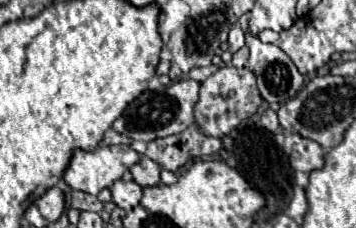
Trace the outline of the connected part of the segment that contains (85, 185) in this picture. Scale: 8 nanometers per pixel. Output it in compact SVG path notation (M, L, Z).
M107 145L107 147L97 147L95 151L75 151L63 179L71 189L79 189L91 195L97 195L101 189L111 187L117 179L123 177L123 173L135 165L141 159L137 151L131 149L131 145Z

